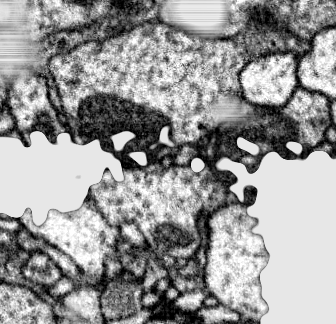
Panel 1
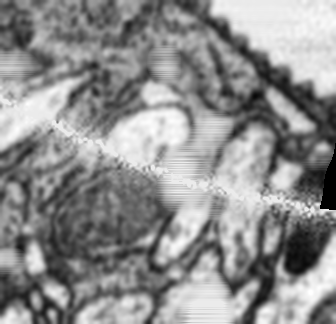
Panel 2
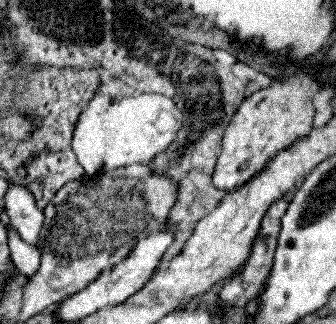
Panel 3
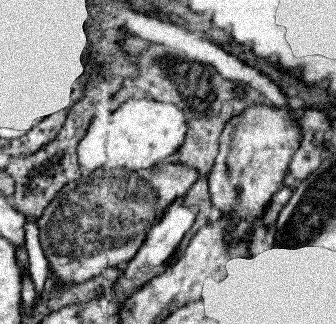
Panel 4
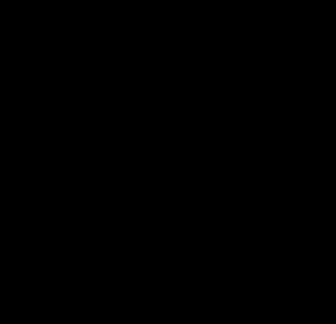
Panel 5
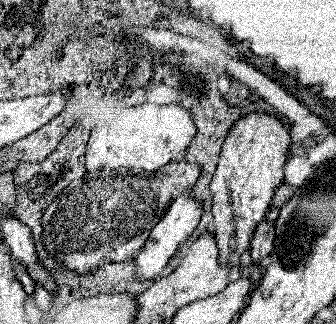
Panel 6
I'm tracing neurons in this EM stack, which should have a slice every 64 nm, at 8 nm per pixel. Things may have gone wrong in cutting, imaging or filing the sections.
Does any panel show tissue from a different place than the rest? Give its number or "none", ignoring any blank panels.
1

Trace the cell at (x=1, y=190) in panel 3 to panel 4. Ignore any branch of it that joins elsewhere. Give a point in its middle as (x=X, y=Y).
(x=12, y=225)

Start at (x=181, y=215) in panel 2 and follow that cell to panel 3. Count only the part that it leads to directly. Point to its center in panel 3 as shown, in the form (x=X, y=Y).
(x=112, y=287)

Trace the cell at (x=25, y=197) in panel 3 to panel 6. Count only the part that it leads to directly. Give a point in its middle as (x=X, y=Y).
(x=43, y=299)

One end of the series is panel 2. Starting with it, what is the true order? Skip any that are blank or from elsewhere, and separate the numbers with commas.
2, 6, 4, 3

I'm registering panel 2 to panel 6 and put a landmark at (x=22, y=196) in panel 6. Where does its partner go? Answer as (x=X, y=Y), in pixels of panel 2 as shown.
(x=28, y=198)

